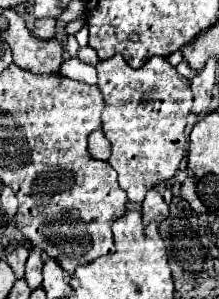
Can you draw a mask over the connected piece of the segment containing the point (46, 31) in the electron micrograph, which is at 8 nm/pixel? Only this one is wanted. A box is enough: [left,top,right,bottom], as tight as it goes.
[32,19,56,39]

